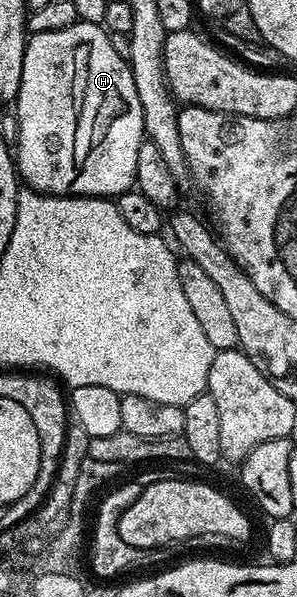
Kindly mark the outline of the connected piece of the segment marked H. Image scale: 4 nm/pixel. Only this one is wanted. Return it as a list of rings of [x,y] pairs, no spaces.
[[[78,20],[73,25],[61,28],[46,28],[43,34],[33,35],[28,49],[23,56],[22,83],[18,89],[16,107],[18,106],[18,150],[16,146],[16,170],[21,181],[31,190],[37,190],[40,194],[55,198],[69,198],[81,196],[83,198],[106,198],[125,194],[135,185],[138,169],[136,160],[140,154],[140,148],[146,138],[146,125],[144,124],[144,112],[140,104],[140,96],[136,94],[136,80],[134,71],[125,53],[122,54],[114,47],[115,39],[108,33],[105,25]]]

